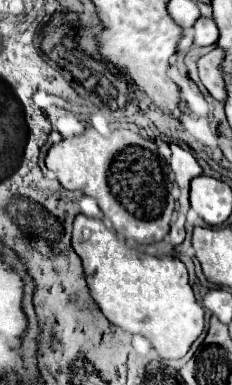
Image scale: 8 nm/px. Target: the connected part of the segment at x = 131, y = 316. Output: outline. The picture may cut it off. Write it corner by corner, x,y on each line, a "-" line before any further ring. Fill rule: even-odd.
78,214
72,248
80,256
90,296
118,328
148,338
162,358
182,358
204,330
204,308
188,284
186,266
174,256
150,256
126,244
100,218

